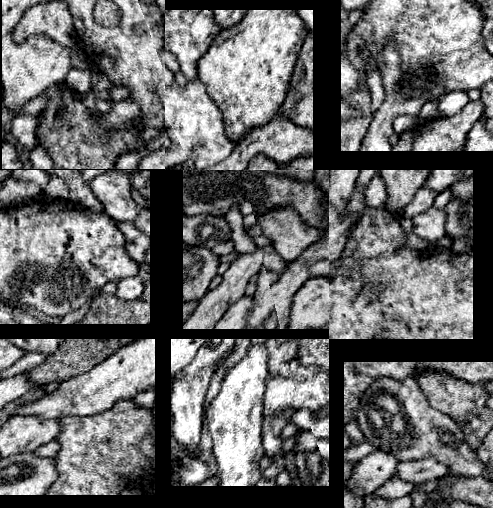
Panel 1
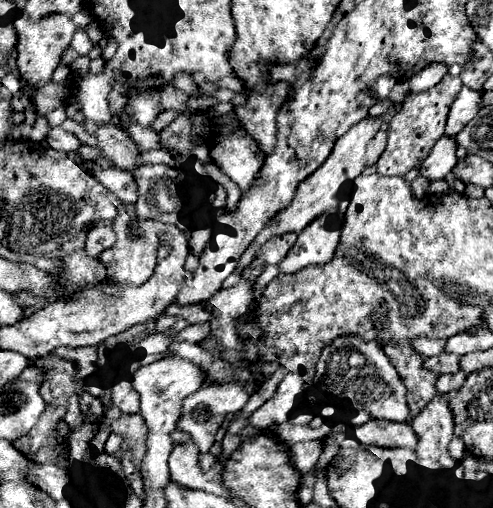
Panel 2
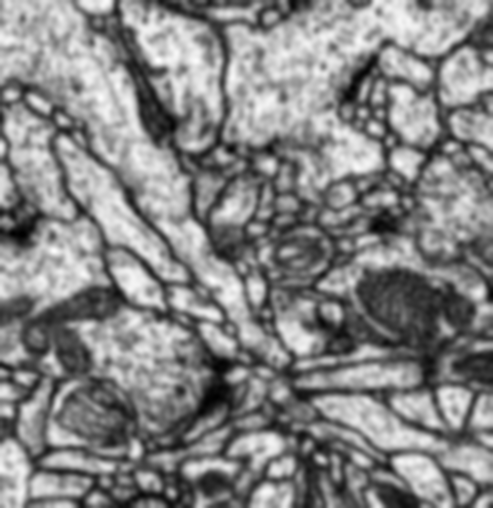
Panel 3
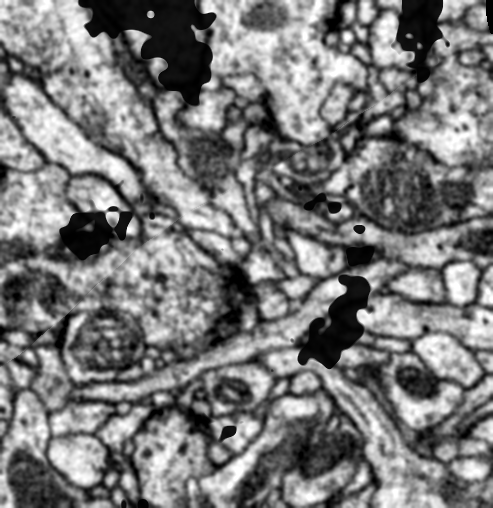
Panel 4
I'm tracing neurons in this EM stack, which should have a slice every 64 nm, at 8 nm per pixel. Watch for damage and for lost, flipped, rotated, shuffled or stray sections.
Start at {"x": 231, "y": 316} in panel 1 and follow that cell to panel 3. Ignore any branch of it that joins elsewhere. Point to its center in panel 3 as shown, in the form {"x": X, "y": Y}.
{"x": 217, "y": 342}

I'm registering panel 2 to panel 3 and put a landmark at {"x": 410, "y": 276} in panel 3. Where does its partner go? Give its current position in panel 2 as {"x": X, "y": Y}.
{"x": 37, "y": 188}

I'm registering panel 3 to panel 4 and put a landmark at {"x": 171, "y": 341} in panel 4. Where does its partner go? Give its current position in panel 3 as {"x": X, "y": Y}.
{"x": 162, "y": 428}

